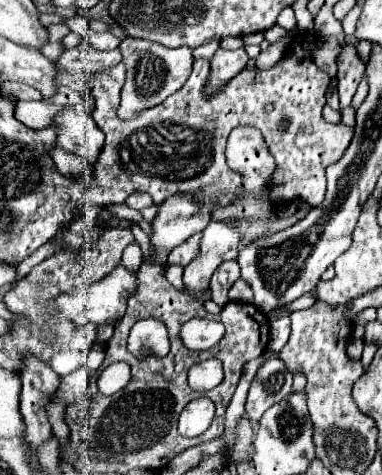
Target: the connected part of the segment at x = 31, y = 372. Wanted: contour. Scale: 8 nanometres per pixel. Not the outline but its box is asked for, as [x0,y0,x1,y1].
[20,355,60,451]

